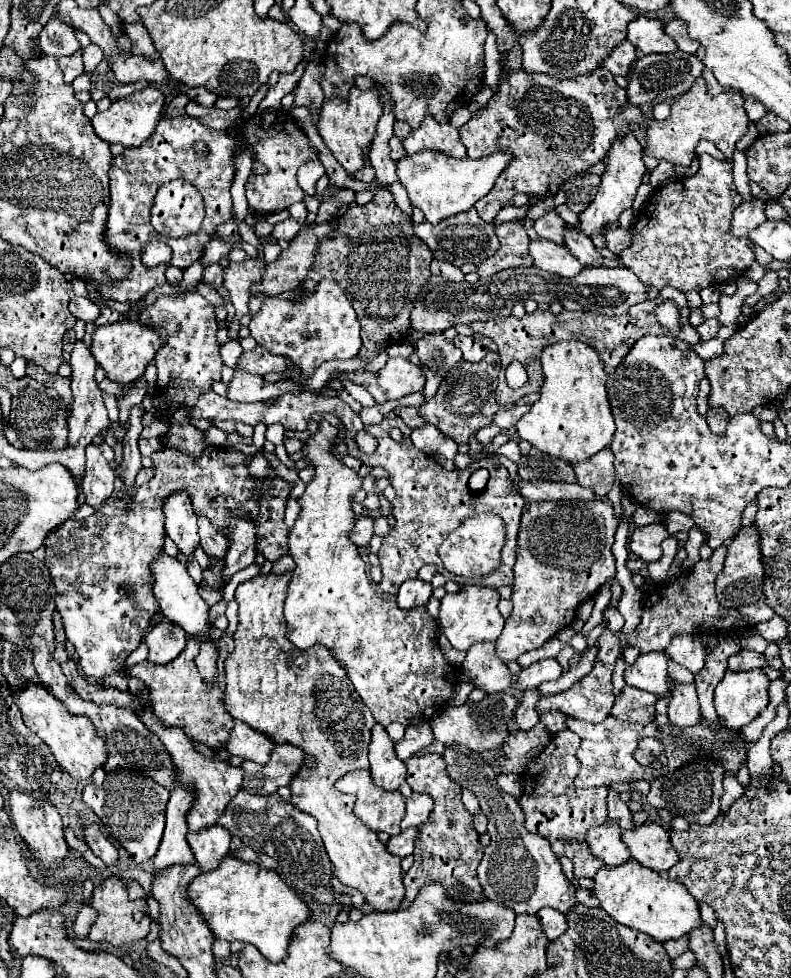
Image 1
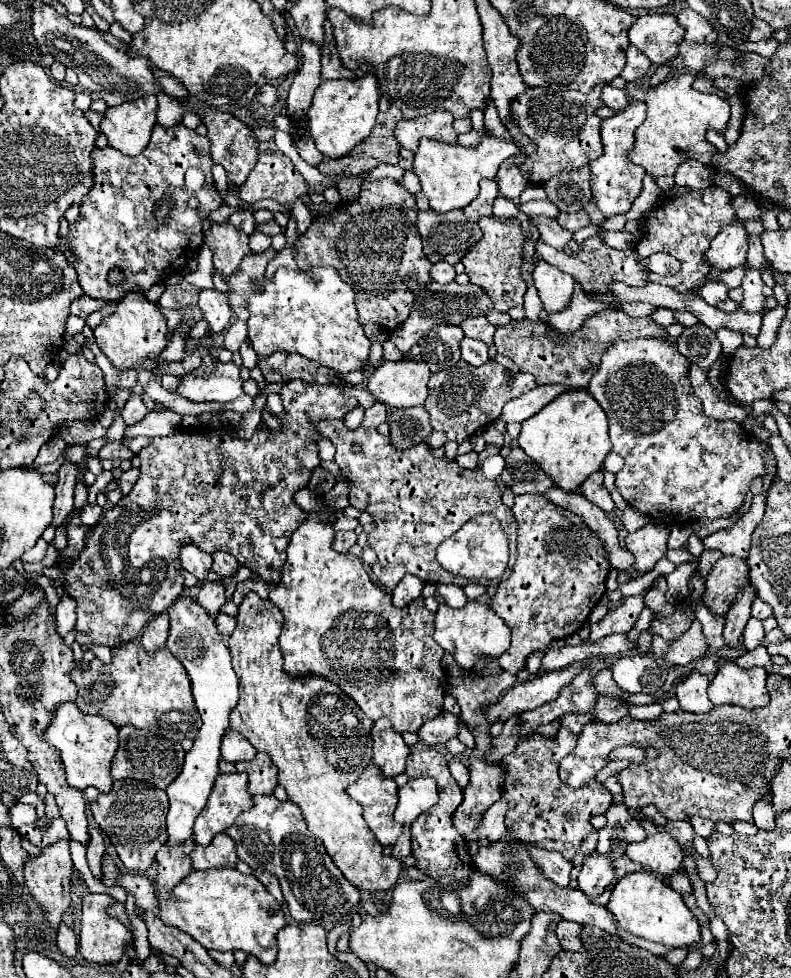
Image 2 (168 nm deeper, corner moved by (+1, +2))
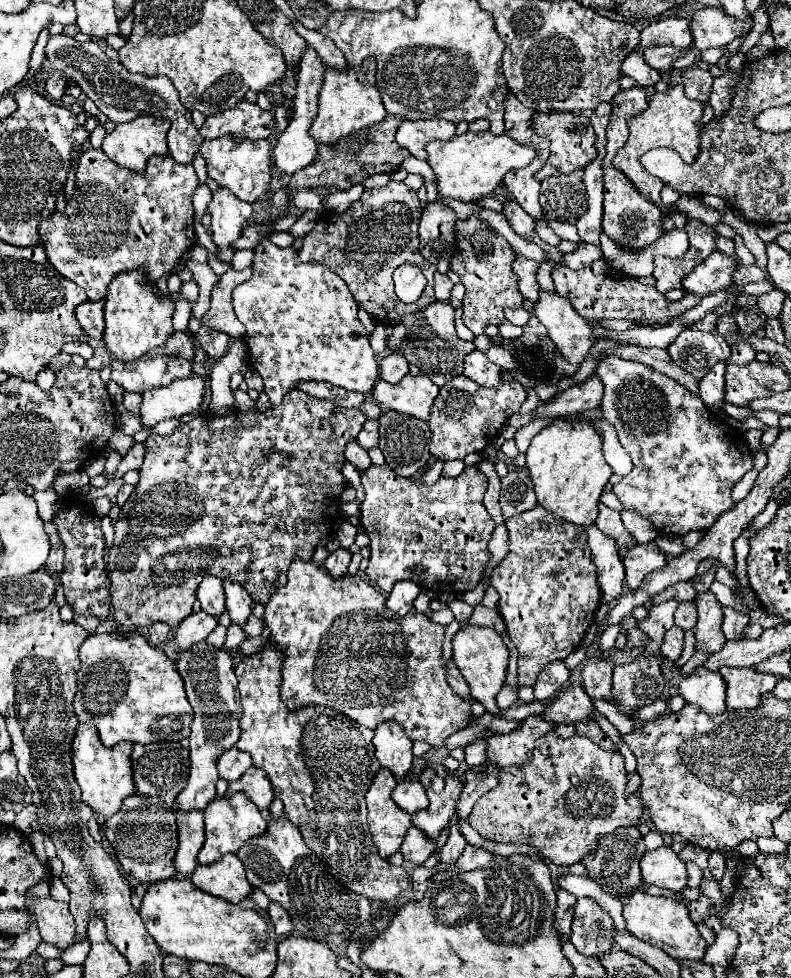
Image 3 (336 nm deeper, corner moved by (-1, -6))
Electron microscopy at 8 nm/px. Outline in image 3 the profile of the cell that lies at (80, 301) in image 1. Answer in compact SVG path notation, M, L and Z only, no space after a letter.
M103 300L79 304L79 306L75 308L75 316L77 316L77 322L81 324L83 332L85 332L89 338L95 338L95 340L101 338L103 328L105 328Z

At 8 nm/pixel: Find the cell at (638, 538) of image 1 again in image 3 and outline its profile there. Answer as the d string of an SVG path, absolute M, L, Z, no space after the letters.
M647 542L647 544L637 544L633 546L625 558L623 558L623 564L625 564L625 580L627 580L627 586L631 590L639 588L641 580L657 570L657 568L663 568L667 564L667 558L665 558L665 552L657 546L657 542Z

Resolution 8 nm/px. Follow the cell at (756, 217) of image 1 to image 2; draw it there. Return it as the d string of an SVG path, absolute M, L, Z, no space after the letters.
M735 220L729 228L723 228L711 242L709 250L705 252L705 262L715 270L733 270L745 264L747 258L747 232L743 222Z

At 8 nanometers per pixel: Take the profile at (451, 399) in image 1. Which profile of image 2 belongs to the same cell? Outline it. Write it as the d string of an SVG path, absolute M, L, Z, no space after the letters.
M459 360L457 368L441 370L431 376L425 410L429 412L433 430L441 430L445 432L447 440L455 440L457 444L461 444L477 430L493 424L501 416L501 408L505 406L505 402L533 390L535 386L535 378L529 376L529 373L518 372L511 376L509 370L499 366L495 360L489 360L481 368L473 368Z

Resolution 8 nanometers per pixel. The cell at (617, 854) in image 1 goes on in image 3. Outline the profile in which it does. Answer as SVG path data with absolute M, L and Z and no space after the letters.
M577 898L575 902L575 918L573 918L573 946L587 954L599 956L613 948L611 942L611 916L593 900L593 898Z

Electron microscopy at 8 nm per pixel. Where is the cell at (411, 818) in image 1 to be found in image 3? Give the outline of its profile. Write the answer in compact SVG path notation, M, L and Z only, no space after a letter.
M399 780L397 788L393 790L393 800L407 814L415 814L415 812L427 808L427 804L429 804L427 792L419 780L413 780L413 782Z

